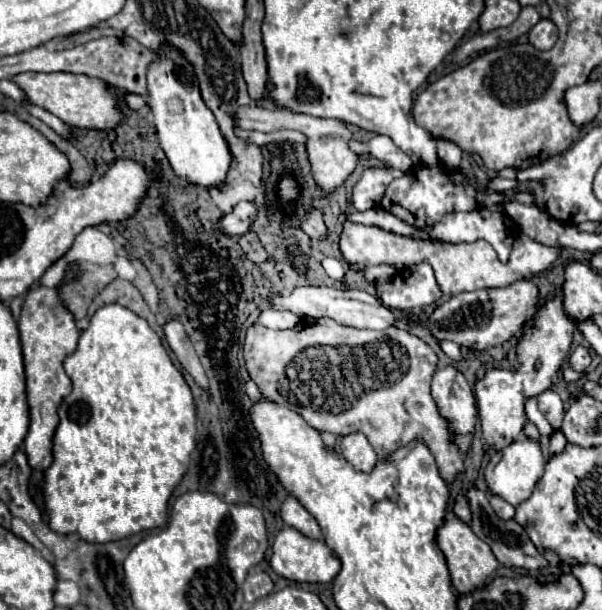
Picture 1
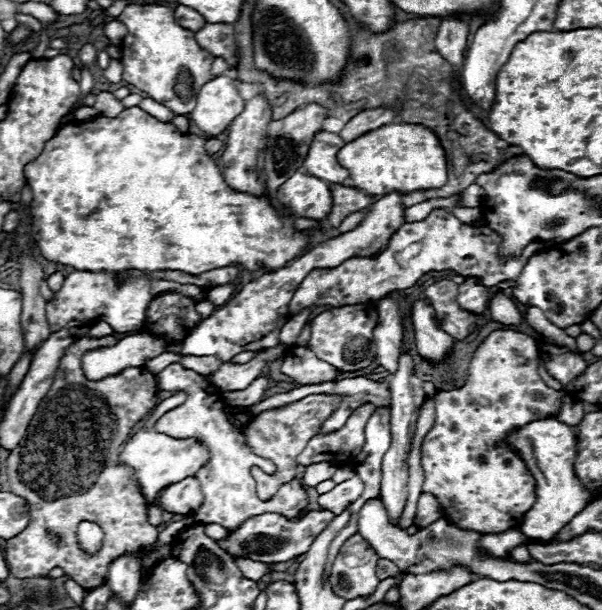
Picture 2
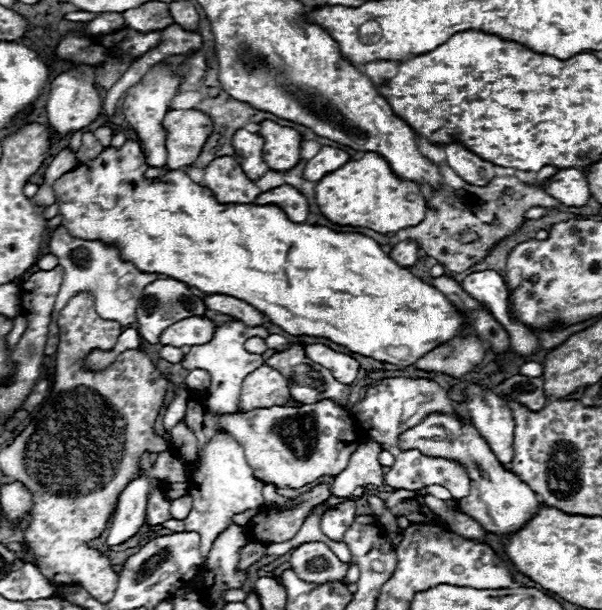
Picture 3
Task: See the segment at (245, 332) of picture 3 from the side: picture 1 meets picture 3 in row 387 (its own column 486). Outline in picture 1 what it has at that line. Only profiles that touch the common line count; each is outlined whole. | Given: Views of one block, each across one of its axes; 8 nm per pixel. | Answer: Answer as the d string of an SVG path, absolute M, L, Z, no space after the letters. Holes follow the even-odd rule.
M490 210L452 212L432 226L432 240L450 244L486 240L498 254L500 262L508 262L514 244L514 226L506 214Z

